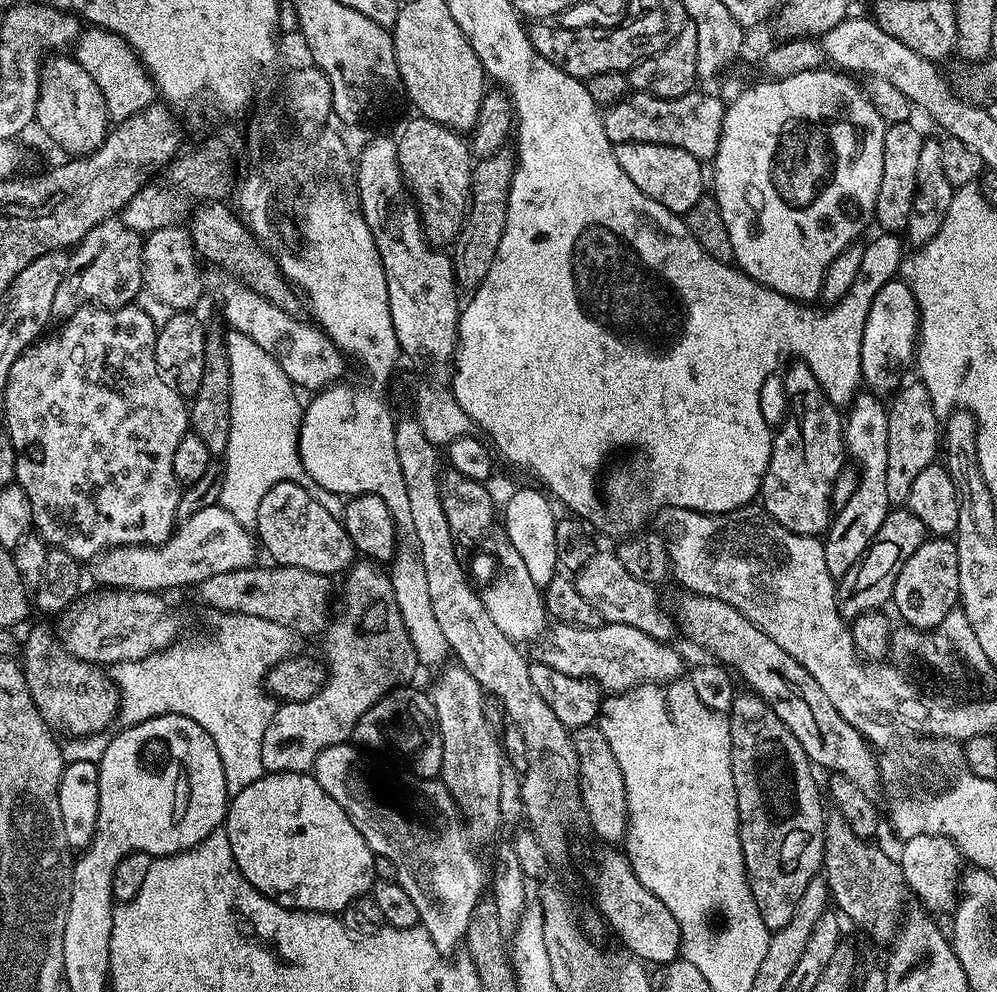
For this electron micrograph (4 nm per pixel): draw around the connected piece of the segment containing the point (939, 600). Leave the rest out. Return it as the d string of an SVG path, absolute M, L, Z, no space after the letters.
M928 538L900 567L900 573L892 587L891 603L896 604L900 616L909 628L921 630L939 629L944 619L957 607L960 598L958 590L958 550L952 538Z

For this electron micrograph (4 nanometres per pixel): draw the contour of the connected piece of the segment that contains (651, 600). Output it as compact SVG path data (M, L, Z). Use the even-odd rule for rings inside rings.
M597 551L591 556L580 571L574 576L578 586L578 594L598 610L601 621L609 624L625 624L634 626L646 634L650 634L656 640L671 641L678 632L673 617L668 616L660 609L660 600L656 597L657 589L651 584L634 578L634 574L628 573L626 566L618 562L615 551Z

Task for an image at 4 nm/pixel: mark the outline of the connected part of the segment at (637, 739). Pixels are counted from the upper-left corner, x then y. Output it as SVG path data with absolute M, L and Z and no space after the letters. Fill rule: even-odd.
M681 678L667 682L649 682L638 688L631 688L628 692L608 694L600 701L598 727L606 742L610 742L610 750L614 750L614 758L618 758L618 770L622 770L622 778L626 784L626 802L628 803L628 831L626 833L626 855L632 864L633 872L639 882L653 892L670 910L680 927L680 951L683 959L694 962L698 968L730 968L734 958L740 954L746 958L752 946L760 946L760 924L762 918L756 914L754 894L748 885L748 875L744 869L744 855L740 845L740 823L738 822L738 798L734 790L734 774L732 773L732 743L730 742L730 726L728 717L723 712L715 712L698 699L694 694L691 679ZM717 908L724 919L724 928L717 932L712 930L708 915Z

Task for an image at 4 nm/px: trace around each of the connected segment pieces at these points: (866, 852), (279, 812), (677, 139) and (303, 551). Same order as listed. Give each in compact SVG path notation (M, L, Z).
M835 810L829 811L824 821L822 875L828 882L831 903L876 943L891 945L902 927L904 903L910 900L910 889L904 883L899 863L893 857L891 860L876 842L858 838L858 834L850 830L850 822Z
M270 772L260 776L258 782L250 782L246 790L231 797L222 831L230 838L234 862L238 862L238 870L242 870L246 882L287 908L340 914L354 898L369 895L377 879L376 856L366 838L362 838L346 810L322 790L315 775L307 772Z
M693 90L678 98L662 98L652 92L637 92L609 104L603 109L602 119L606 138L613 146L626 142L650 142L678 146L701 162L711 161L718 150L718 138L722 132L725 101L708 92Z
M287 480L266 490L266 498L262 498L262 506L258 506L255 535L263 551L265 548L277 565L325 574L343 573L357 559L356 547L350 542L350 534L346 534L342 521L332 517L326 506L319 504L304 486Z

